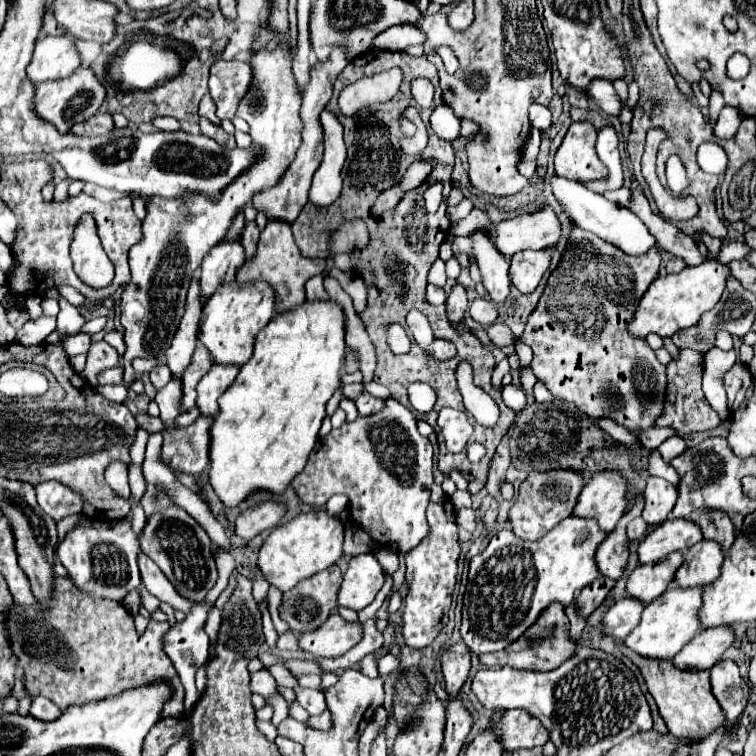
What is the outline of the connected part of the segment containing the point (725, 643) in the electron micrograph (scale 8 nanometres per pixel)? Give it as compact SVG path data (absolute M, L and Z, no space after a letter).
M718 625L700 631L684 649L672 659L680 669L710 669L718 663L724 651L734 643L734 629L730 625Z

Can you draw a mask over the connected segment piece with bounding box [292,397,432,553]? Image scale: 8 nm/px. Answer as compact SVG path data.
M388 397L382 411L368 417L356 417L354 421L344 421L338 429L332 429L316 449L306 467L294 477L292 487L298 491L298 497L304 503L322 507L334 493L346 493L350 499L352 519L358 527L370 533L376 543L388 545L398 543L398 551L406 553L428 533L426 525L426 505L430 499L432 487L432 445L416 429L416 417L410 409L400 405L396 399Z

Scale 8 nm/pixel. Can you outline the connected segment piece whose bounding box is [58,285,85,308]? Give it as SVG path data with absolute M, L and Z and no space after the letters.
M63 285L58 288L59 294L76 308L81 307L85 301L85 297L71 286Z

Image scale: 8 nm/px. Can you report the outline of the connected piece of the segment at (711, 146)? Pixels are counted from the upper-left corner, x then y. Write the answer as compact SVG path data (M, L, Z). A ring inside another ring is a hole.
M702 143L698 147L698 165L704 173L722 175L728 167L728 155L718 143Z

